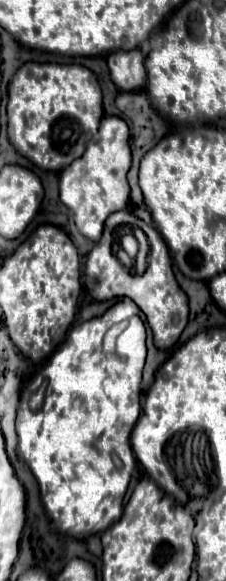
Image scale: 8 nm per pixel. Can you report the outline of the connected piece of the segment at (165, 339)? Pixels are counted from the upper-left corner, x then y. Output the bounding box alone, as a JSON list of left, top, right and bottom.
[85,209,189,351]

